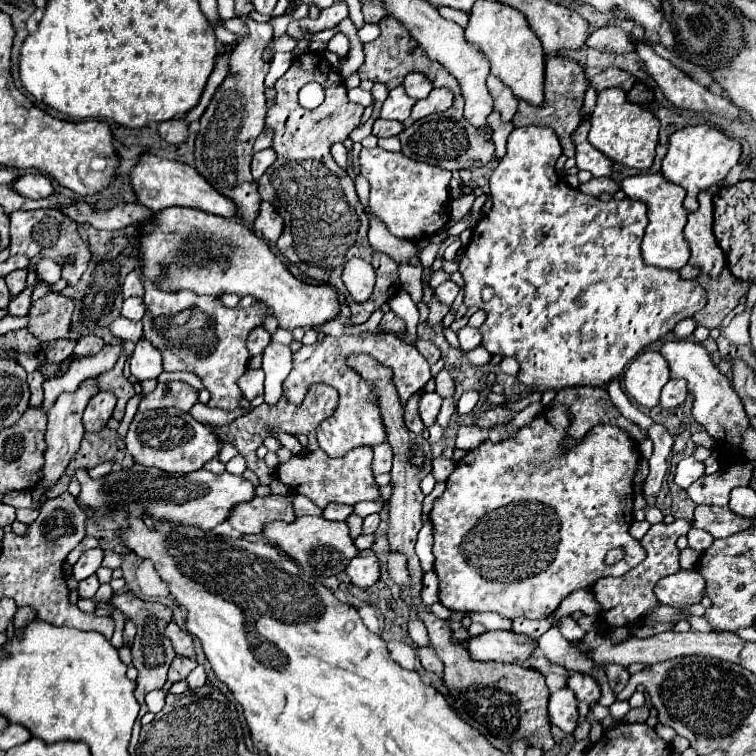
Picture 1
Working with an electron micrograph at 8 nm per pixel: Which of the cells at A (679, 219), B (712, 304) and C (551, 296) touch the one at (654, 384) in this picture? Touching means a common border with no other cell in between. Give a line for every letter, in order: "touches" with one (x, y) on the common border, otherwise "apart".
A: apart
B: apart
C: touches (633, 359)

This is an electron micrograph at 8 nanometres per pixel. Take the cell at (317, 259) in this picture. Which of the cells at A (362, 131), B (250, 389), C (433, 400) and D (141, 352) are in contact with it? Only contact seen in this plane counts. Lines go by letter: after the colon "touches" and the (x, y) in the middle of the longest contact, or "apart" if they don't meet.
A: touches (352, 129)
B: apart
C: apart
D: apart

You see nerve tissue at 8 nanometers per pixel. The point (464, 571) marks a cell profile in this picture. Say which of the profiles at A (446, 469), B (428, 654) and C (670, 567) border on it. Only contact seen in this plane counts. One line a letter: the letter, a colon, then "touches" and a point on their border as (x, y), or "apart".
A: touches (450, 473)
B: apart
C: touches (627, 570)

